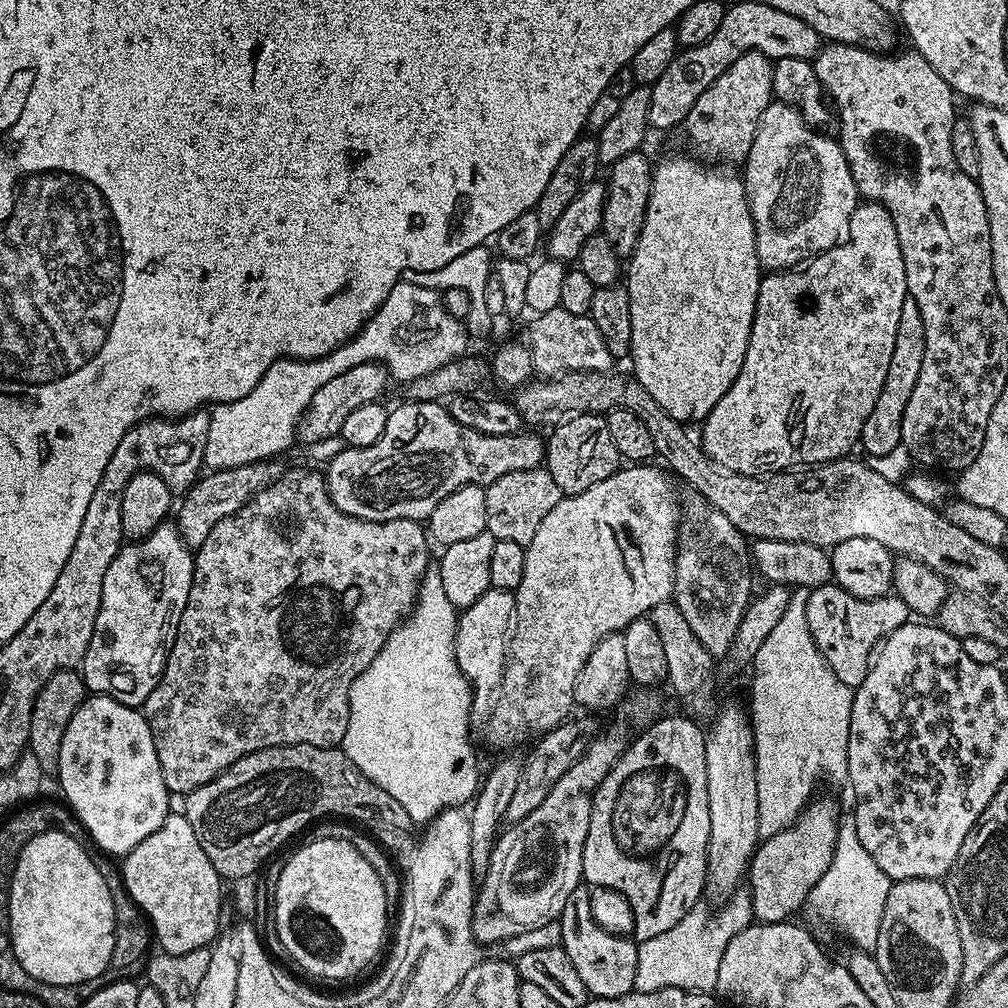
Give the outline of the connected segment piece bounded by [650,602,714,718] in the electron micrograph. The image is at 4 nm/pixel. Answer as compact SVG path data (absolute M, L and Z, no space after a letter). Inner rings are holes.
M675 602L654 606L650 619L654 630L658 630L658 639L662 641L662 651L666 654L667 683L672 684L673 690L684 699L685 706L689 708L687 711L693 717L701 718L708 711L711 713L712 692L708 689L708 679L712 676L714 657L706 650L706 646L702 646L702 642L698 642L698 638L694 638L694 630L690 630L690 625L686 623L686 618L682 618Z

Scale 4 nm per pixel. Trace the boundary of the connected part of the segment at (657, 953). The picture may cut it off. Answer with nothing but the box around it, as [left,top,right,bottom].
[634,886,754,993]

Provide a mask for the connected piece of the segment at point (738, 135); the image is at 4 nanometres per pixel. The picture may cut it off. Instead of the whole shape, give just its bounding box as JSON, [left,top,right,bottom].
[682,52,774,166]

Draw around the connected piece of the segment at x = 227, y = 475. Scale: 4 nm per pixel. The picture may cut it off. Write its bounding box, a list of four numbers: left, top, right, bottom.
[174,458,286,550]

